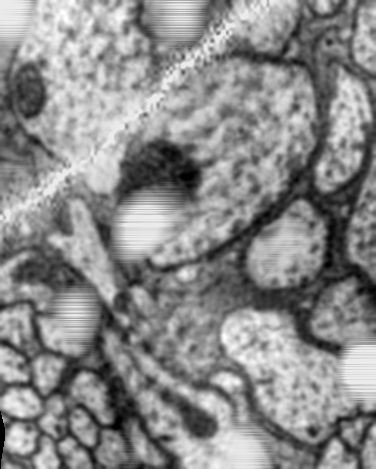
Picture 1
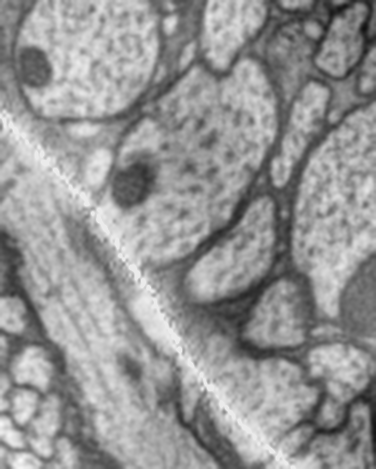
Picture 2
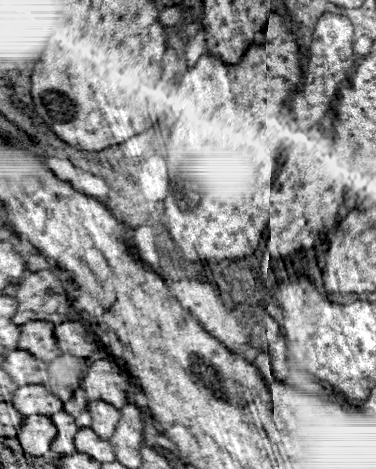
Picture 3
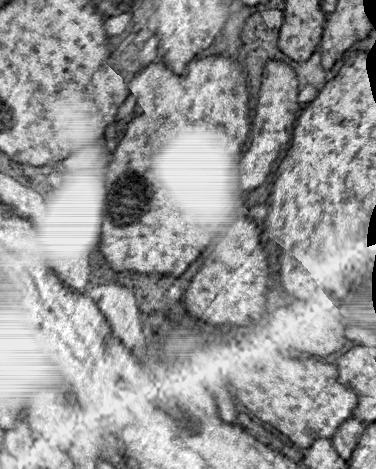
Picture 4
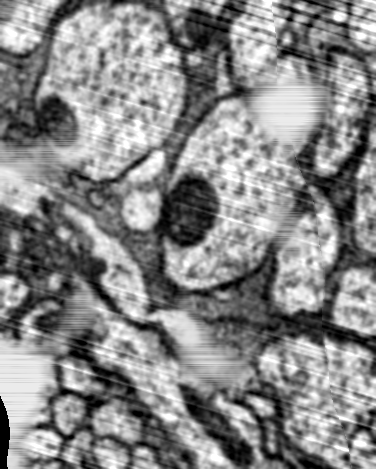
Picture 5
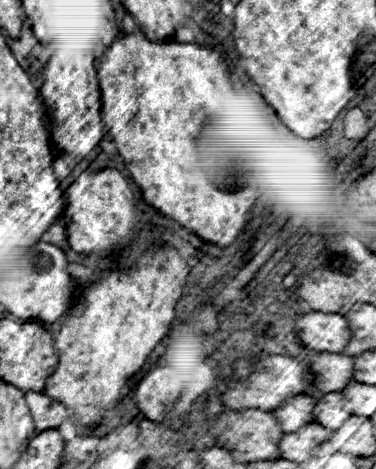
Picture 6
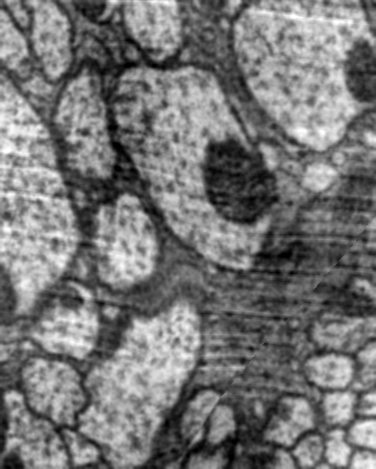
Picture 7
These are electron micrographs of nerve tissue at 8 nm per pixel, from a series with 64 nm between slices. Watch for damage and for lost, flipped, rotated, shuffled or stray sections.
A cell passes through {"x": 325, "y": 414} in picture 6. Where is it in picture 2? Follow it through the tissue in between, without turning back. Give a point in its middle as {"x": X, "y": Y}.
{"x": 0, "y": 388}

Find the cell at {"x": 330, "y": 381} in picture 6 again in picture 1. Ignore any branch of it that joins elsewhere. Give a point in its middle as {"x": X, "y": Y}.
{"x": 47, "y": 371}

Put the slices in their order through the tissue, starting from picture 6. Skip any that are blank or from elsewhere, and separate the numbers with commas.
6, 7, 1, 5, 4, 3, 2

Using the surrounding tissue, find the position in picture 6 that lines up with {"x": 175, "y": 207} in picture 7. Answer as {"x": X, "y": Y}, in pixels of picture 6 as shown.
{"x": 159, "y": 181}

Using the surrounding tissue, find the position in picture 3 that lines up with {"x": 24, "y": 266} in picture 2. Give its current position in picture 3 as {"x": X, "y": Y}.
{"x": 77, "y": 293}

